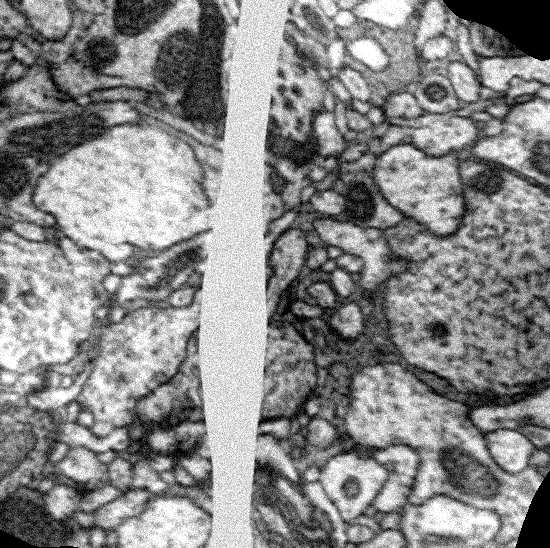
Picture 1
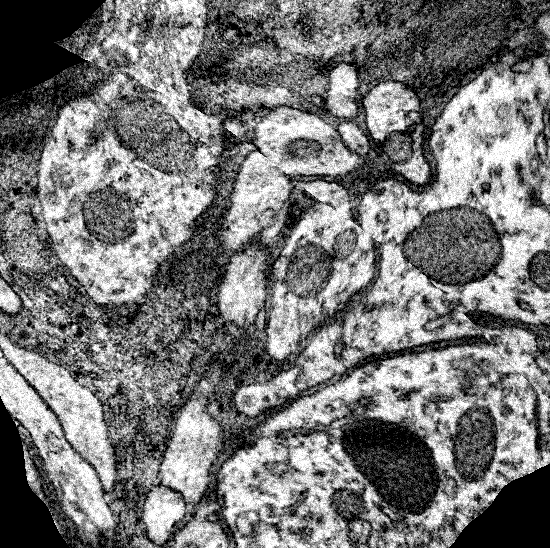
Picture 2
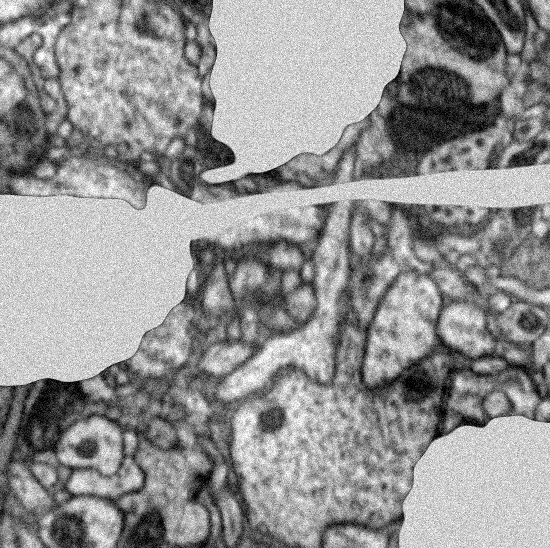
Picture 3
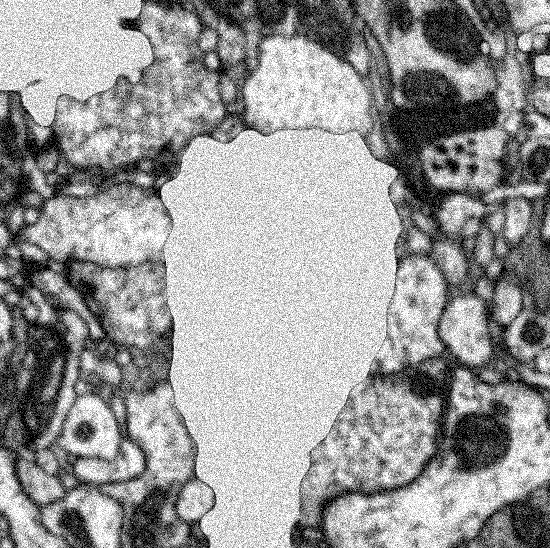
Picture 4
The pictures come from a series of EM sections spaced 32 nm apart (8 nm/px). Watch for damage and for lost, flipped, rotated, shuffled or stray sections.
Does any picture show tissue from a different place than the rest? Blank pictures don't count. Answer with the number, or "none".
2

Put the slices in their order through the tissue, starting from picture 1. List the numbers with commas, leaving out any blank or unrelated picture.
1, 4, 3

